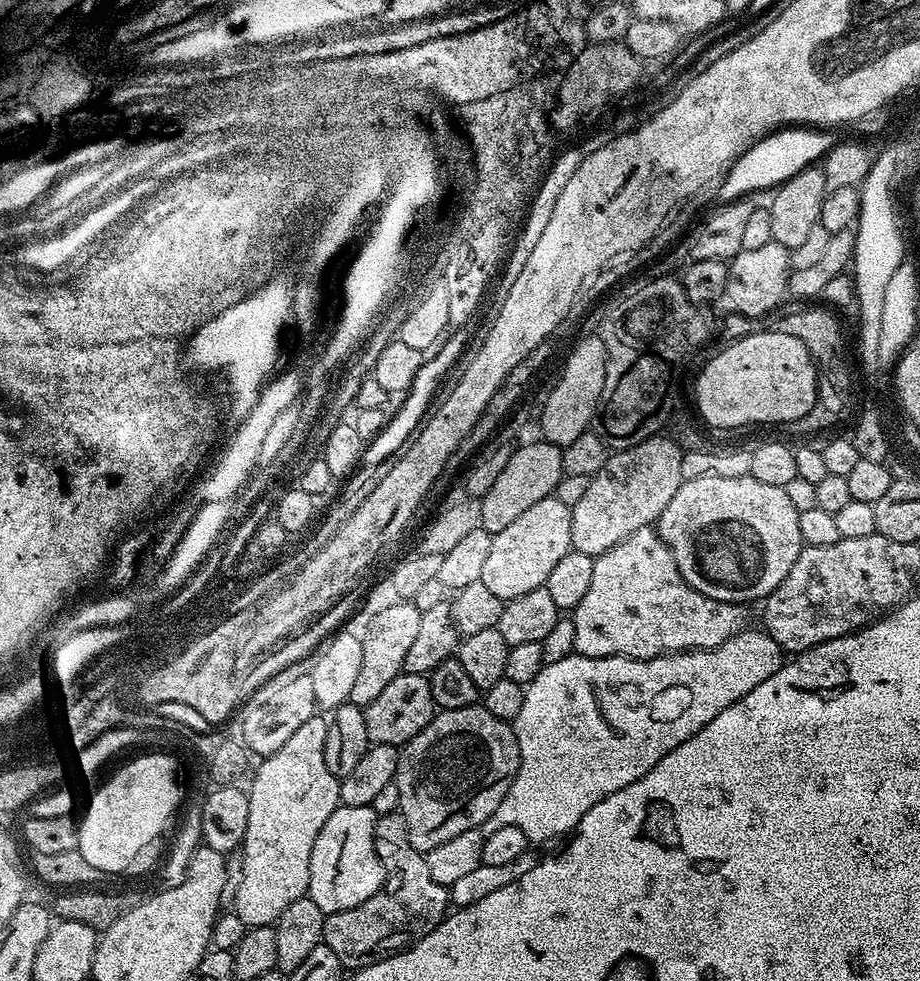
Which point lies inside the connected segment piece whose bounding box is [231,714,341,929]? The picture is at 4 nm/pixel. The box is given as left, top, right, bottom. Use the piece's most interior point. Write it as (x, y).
(293, 793)

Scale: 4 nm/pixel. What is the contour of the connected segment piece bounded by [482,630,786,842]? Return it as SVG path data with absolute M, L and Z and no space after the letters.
M742 631L739 635L724 642L722 646L711 648L705 652L676 652L670 656L659 656L653 660L635 660L625 656L590 658L573 654L562 658L562 662L545 663L531 684L525 687L522 710L514 722L518 738L520 773L514 778L506 798L502 798L498 810L494 810L494 814L490 814L490 818L484 823L482 829L484 835L494 834L494 830L498 830L502 826L518 826L518 830L522 830L522 834L526 834L526 838L530 842L552 840L555 836L567 837L582 818L582 814L586 814L590 810L590 806L602 802L602 798L606 798L610 794L638 782L638 778L642 778L654 766L658 766L658 762L662 762L662 758L666 758L666 754L670 754L670 750L682 746L682 742L686 742L691 736L698 734L698 730L702 730L702 726L706 726L714 718L718 718L718 714L722 714L722 710L726 710L726 706L730 706L741 700L746 694L750 694L750 690L754 690L754 686L766 682L766 678L770 678L770 674L774 674L784 665L786 662L784 649L778 646L778 642L774 642L774 638L768 635L767 631L759 631Z

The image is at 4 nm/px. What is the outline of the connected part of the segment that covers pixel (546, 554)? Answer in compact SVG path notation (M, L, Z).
M555 494L534 502L519 518L514 518L506 530L498 530L490 542L490 555L482 583L490 594L498 594L505 602L518 600L547 585L550 574L568 552L573 551L570 538L572 509Z

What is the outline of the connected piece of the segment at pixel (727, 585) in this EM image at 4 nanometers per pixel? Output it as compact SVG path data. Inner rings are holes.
M752 475L742 478L714 478L711 476L710 478L685 480L681 484L678 494L670 500L670 506L666 506L666 510L662 510L658 521L658 531L660 537L666 542L666 546L670 546L674 560L678 562L680 573L690 587L706 594L706 598L714 598L718 602L748 606L751 600L757 600L757 602L767 600L769 594L786 578L786 574L790 574L790 566L794 566L794 562L798 562L800 549L805 547L802 530L798 530L799 517L800 512L794 506L794 502L790 502L790 494L786 494L784 488L766 486L766 482L758 482Z

